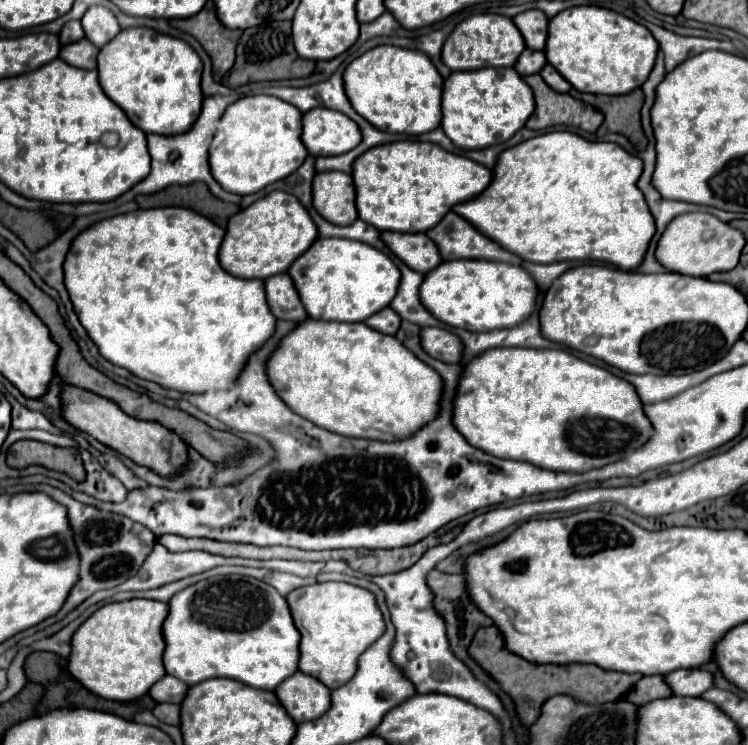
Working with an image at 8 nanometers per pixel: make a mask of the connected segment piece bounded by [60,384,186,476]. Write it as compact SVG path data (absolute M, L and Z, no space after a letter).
M62 384L60 404L62 404L62 418L68 424L94 436L98 442L114 448L122 456L128 456L136 464L154 468L160 476L170 476L170 472L174 472L174 468L178 468L178 464L182 464L182 460L186 460L186 446L182 440L178 440L178 436L174 432L166 430L158 422L134 420L134 418L126 416L114 402L110 402L94 392L88 392L84 388L76 388L70 384Z

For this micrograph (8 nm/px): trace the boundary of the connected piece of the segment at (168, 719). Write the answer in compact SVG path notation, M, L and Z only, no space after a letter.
M158 704L154 708L154 716L160 722L164 722L164 724L180 726L180 706L174 706L174 704Z

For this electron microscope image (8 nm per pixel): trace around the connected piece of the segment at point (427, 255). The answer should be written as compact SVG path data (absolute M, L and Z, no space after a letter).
M382 232L382 240L406 266L420 274L428 274L442 262L438 246L426 234L402 236L398 232Z

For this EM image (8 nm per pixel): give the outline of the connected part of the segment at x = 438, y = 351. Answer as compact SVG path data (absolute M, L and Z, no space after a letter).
M424 328L422 346L426 352L430 352L430 356L446 364L458 364L464 356L464 344L460 338L444 328Z

